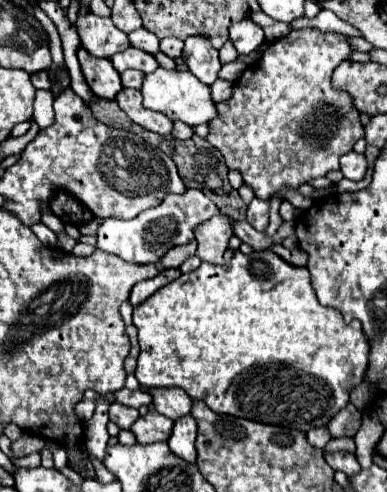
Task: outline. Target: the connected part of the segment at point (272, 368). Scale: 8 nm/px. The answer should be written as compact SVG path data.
M227 250L227 260L223 266L213 266L213 264L203 262L197 270L193 270L189 274L181 274L175 282L171 282L169 286L163 286L153 296L149 296L143 304L139 304L133 310L133 324L139 330L141 354L139 354L135 376L141 384L153 386L153 388L155 386L157 388L181 386L191 398L203 400L217 414L241 416L241 418L257 420L263 424L297 428L301 432L309 432L313 428L327 426L329 420L349 404L349 392L365 380L365 370L369 368L369 358L367 358L369 356L369 340L365 340L365 332L361 330L361 322L353 320L351 324L345 324L339 310L321 306L317 302L315 292L311 290L309 270L303 266L293 266L293 264L285 262L281 256L277 256L271 250L261 250L261 252L253 252L253 254L243 254L239 250Z

